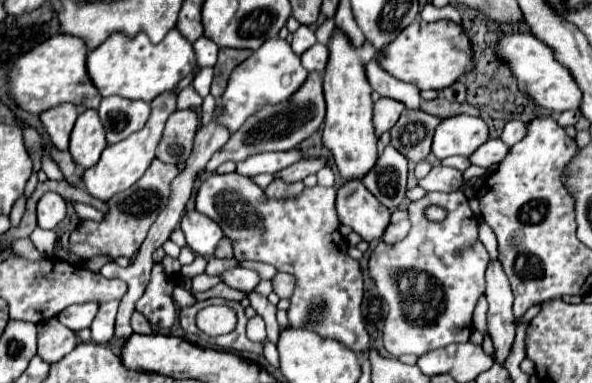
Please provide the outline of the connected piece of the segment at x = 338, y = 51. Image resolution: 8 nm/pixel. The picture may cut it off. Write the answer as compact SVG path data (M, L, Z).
M339 30L333 32L329 42L329 62L323 74L323 90L327 102L327 116L323 124L323 146L331 150L335 166L343 180L363 180L375 168L379 158L375 126L373 126L373 100L371 86L363 74L363 60L375 58L375 48L365 42L363 48L353 48L347 36Z

